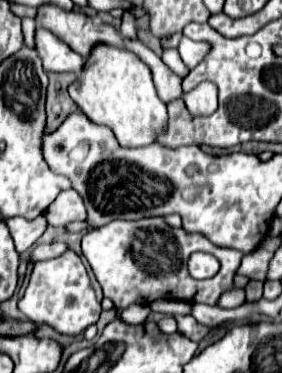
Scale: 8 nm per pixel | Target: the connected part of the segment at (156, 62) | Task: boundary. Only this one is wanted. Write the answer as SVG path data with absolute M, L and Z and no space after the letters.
M123 38L123 43L127 50L141 57L151 67L155 89L165 103L181 97L181 77L177 77L151 49L137 40Z

